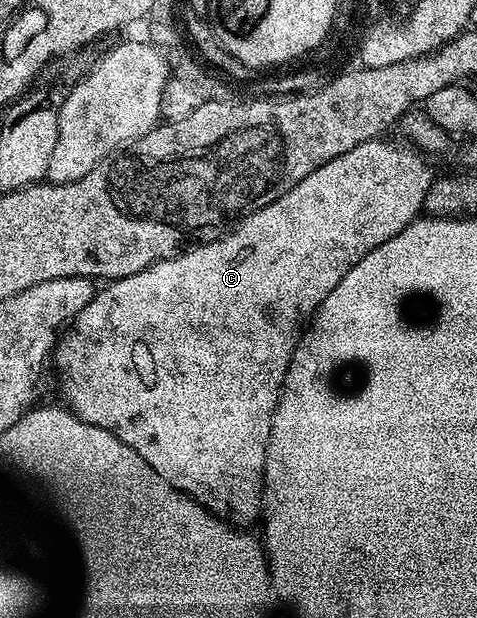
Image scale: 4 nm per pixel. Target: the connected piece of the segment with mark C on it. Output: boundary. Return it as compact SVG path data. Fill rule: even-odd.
M385 137L363 141L363 145L355 145L355 149L327 161L327 165L319 165L315 173L307 173L299 185L283 193L283 197L271 201L271 205L263 205L263 209L246 215L239 225L221 238L210 243L196 244L131 277L106 282L102 286L105 288L102 291L100 288L93 300L83 305L81 312L71 320L67 330L58 338L55 348L57 371L65 386L64 402L73 414L91 425L117 432L118 437L131 445L131 449L135 449L135 453L139 453L139 457L143 457L143 461L147 461L147 465L159 472L174 489L189 495L195 502L202 503L212 515L230 525L249 525L249 511L245 511L245 507L263 511L265 462L269 452L269 438L273 436L273 414L285 384L291 357L303 334L305 311L316 312L327 293L331 293L331 289L335 289L335 285L347 277L347 269L359 265L359 261L363 261L371 249L379 249L383 241L391 241L395 233L403 233L403 229L407 229L407 225L411 225L422 214L425 194L434 185L435 174L429 168L429 159L417 147L402 142L388 143Z

